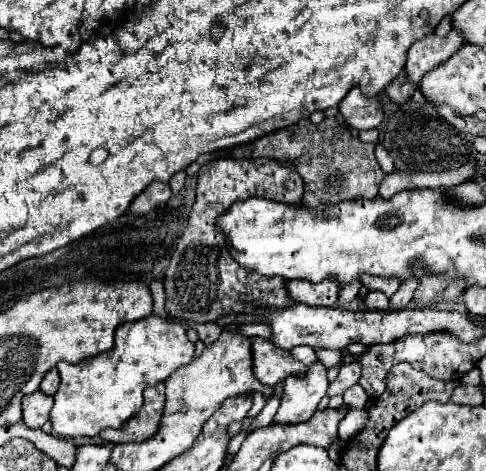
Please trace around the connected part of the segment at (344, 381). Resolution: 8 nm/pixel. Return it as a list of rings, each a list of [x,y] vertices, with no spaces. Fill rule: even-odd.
[[[347,357],[345,365],[339,371],[339,377],[333,383],[329,383],[327,397],[343,395],[351,385],[355,385],[359,381],[359,377],[361,377],[361,365],[359,365],[359,361],[355,361],[353,357]]]

